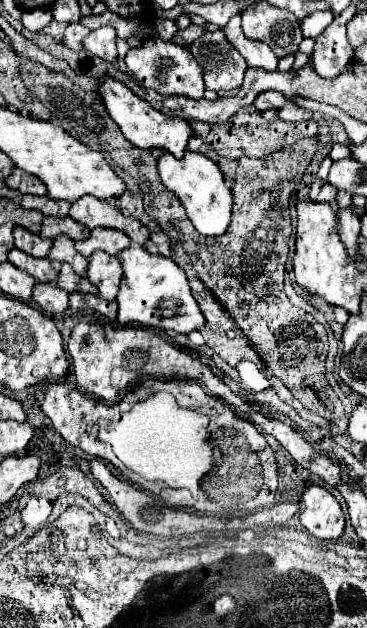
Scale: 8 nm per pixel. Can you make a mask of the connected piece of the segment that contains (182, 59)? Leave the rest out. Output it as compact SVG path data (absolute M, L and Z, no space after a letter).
M148 38L148 42L142 48L130 50L126 54L126 66L146 90L154 90L162 96L188 96L196 100L204 96L206 88L204 88L202 70L196 58L190 54L190 50L174 42L164 42L160 38Z

